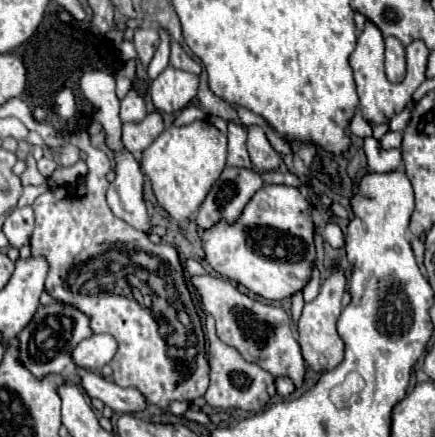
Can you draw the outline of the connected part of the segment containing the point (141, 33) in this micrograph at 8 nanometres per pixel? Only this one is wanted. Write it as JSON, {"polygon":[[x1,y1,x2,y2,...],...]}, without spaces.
{"polygon":[[152,26,138,28,136,34,134,34,134,46,136,46,140,62,144,66,148,66,152,56,154,56,154,52,156,52,156,46,158,46,158,32,156,32,156,28,152,28]]}

